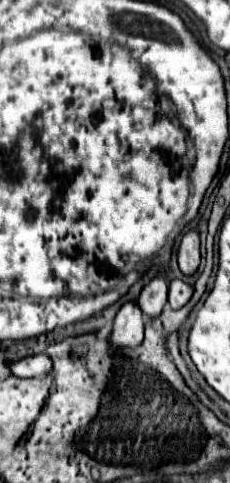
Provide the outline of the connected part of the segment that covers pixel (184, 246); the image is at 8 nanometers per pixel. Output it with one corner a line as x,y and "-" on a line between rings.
189,230
187,234
183,234
179,250
177,250
177,260
179,260
179,268
185,276
193,274
199,268
199,232
197,230

